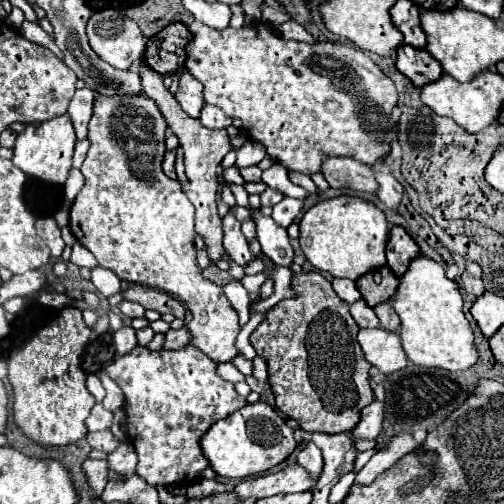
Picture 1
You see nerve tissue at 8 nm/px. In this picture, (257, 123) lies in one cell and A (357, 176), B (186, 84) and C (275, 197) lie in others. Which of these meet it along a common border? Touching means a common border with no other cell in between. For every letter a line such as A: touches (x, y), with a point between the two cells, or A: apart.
A: touches (344, 156)
B: touches (199, 82)
C: apart

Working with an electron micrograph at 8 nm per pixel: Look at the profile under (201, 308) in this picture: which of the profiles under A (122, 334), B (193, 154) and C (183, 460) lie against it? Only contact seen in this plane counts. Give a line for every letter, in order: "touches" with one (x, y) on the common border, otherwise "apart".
A: apart
B: touches (193, 206)
C: touches (202, 351)

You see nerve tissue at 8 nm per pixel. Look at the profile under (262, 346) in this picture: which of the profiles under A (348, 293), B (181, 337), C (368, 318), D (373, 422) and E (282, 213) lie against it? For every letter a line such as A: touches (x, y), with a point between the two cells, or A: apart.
A: touches (337, 295)
B: apart
C: touches (353, 317)
D: touches (360, 415)
E: apart

